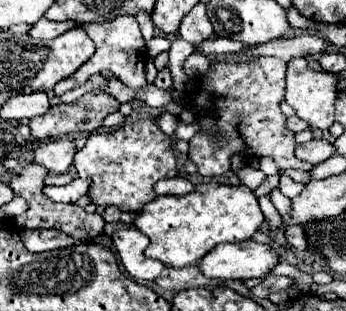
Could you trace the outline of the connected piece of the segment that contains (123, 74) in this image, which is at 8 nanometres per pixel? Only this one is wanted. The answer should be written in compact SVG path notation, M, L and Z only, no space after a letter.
M116 17L112 21L106 23L88 23L82 25L82 29L86 31L86 35L94 41L96 45L96 53L92 55L92 59L88 59L74 75L70 75L68 81L60 81L60 85L54 87L56 95L64 95L70 89L76 89L80 85L84 85L84 81L94 75L94 73L102 73L104 69L112 71L124 85L128 85L134 91L142 91L148 83L146 83L146 75L144 75L144 65L146 65L146 43L144 37L140 33L138 21L136 17Z

